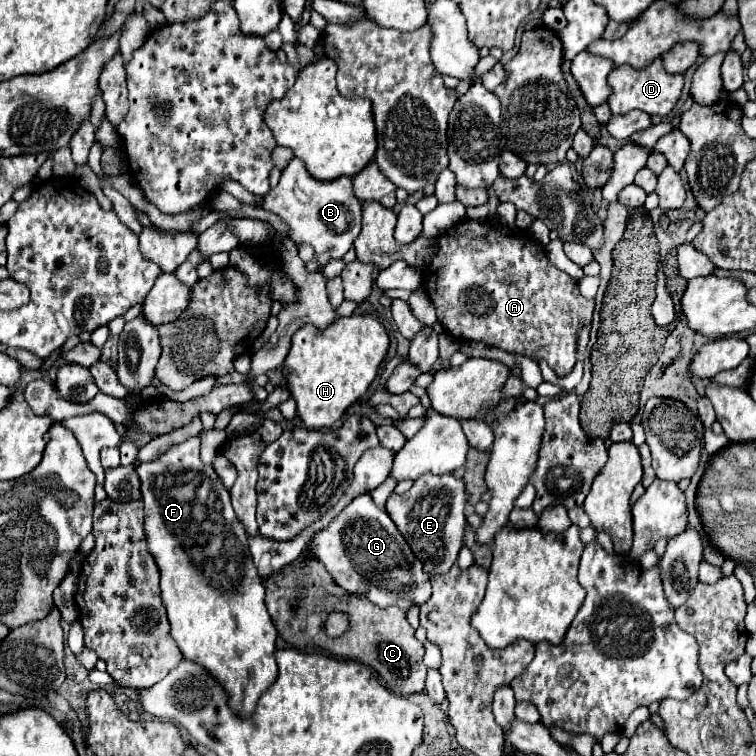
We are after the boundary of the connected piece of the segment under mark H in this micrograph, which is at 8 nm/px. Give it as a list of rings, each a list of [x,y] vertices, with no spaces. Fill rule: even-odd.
[[[369,313],[339,317],[327,329],[305,325],[293,335],[289,355],[283,361],[283,375],[291,397],[297,401],[297,415],[307,429],[329,429],[341,415],[361,399],[373,383],[381,361],[389,351],[385,327]]]

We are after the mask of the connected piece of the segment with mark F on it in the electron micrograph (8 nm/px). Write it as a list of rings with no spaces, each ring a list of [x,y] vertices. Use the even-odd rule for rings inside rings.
[[[199,435],[190,437],[179,445],[171,445],[167,451],[163,451],[157,459],[153,461],[143,461],[135,467],[139,481],[141,481],[141,501],[145,507],[145,537],[147,537],[147,549],[151,551],[159,571],[161,571],[161,597],[163,603],[167,607],[167,615],[169,615],[169,623],[171,623],[171,635],[175,637],[183,657],[199,661],[207,671],[211,671],[215,675],[215,679],[223,685],[223,689],[229,693],[229,705],[231,709],[235,709],[235,713],[239,715],[249,715],[253,713],[257,699],[261,697],[261,693],[275,681],[277,677],[277,663],[275,663],[275,639],[277,639],[277,629],[271,621],[271,615],[267,611],[265,605],[265,587],[263,587],[263,579],[259,577],[255,565],[253,565],[253,557],[249,551],[249,541],[247,541],[247,533],[243,529],[243,523],[239,523],[239,519],[235,517],[235,511],[231,507],[231,499],[229,499],[229,491],[221,485],[221,479],[217,477],[213,465],[205,465],[200,458],[200,439]]]

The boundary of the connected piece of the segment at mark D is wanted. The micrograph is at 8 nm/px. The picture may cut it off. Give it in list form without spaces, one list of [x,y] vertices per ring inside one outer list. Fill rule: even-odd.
[[[655,59],[647,69],[633,69],[631,65],[619,65],[609,75],[609,107],[613,115],[627,115],[633,109],[641,109],[649,115],[665,117],[673,111],[675,103],[681,97],[683,89],[683,75],[671,75],[663,69],[663,61]]]

